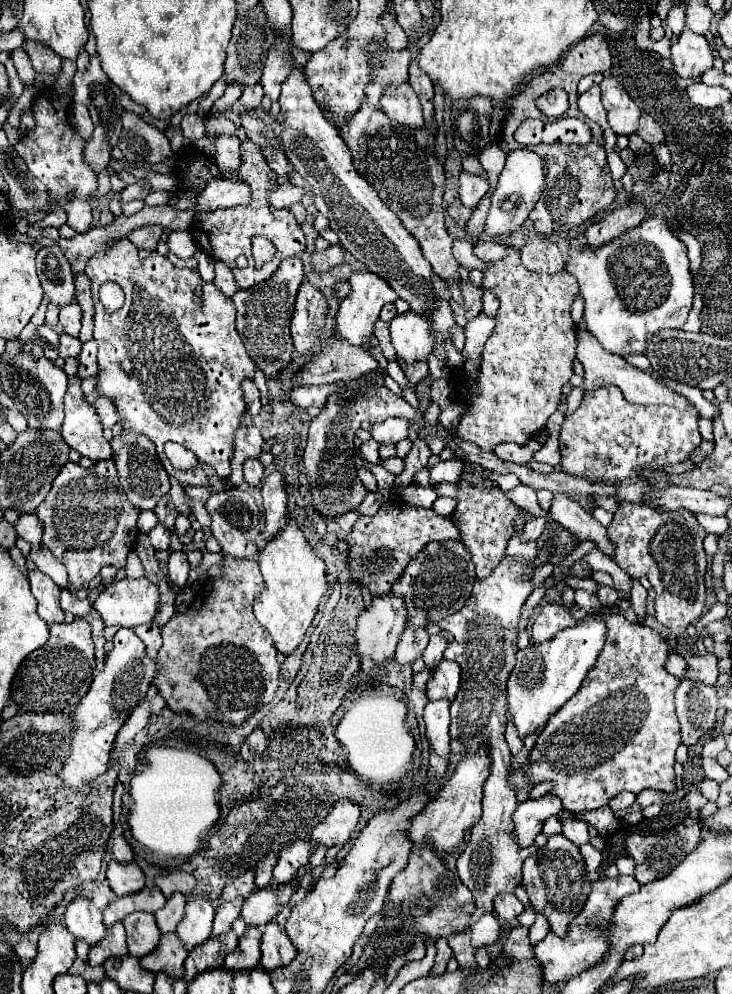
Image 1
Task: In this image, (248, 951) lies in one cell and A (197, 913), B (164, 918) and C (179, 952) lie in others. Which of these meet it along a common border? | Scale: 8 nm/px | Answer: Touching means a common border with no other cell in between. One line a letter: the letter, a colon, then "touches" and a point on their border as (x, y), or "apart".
A: apart
B: apart
C: apart

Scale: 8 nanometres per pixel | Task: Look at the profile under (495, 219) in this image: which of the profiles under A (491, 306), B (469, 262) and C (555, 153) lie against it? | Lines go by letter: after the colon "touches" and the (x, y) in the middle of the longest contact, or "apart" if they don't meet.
A: apart
B: apart
C: touches (544, 176)

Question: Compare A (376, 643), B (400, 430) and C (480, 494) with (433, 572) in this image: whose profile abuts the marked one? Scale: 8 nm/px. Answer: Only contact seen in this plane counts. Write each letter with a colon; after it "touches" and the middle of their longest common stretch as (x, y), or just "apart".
A: touches (405, 604)
B: apart
C: touches (470, 555)

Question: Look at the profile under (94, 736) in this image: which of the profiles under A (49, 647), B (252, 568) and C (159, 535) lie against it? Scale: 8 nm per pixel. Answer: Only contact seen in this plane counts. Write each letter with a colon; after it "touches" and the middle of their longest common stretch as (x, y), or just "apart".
A: touches (85, 695)
B: touches (156, 670)
C: apart

